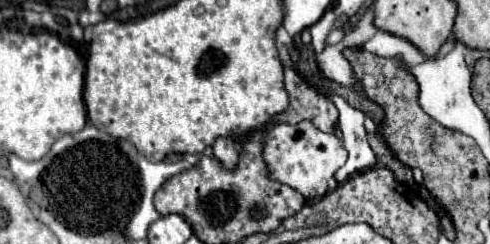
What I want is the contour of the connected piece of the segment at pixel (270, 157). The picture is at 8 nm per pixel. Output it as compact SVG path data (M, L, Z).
M303 121L299 125L275 125L265 133L263 159L271 177L299 191L305 199L319 199L329 191L329 181L335 171L347 161L347 151L335 133L321 133L311 123Z

